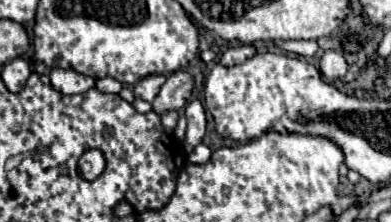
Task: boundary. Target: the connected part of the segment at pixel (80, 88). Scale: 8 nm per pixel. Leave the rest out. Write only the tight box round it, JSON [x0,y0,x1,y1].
[49,69,95,95]

